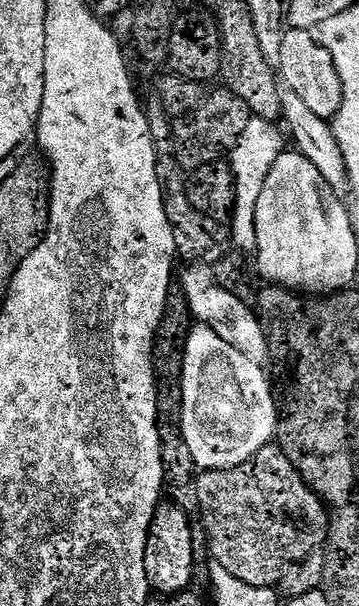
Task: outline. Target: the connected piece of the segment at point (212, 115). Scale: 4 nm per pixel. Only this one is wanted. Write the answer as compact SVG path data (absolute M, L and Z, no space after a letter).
M228 91L210 92L194 113L178 116L172 122L171 146L177 152L178 163L185 171L192 171L228 158L253 117L253 112L247 103L243 103L243 99L239 99L239 95Z

